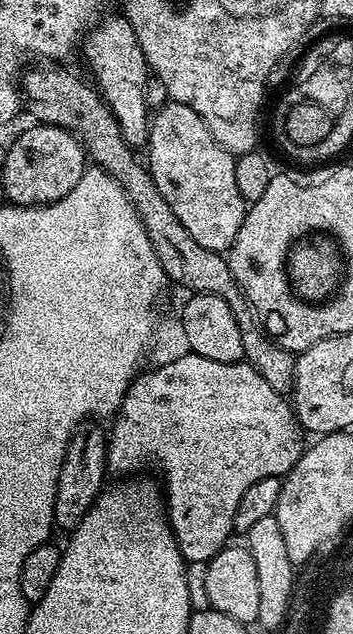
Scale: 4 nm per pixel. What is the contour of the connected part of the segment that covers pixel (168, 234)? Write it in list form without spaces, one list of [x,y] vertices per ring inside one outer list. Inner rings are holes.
[[[37,64],[24,71],[19,86],[23,91],[23,102],[27,110],[37,117],[34,119],[38,123],[72,130],[80,138],[88,157],[102,170],[106,170],[131,200],[151,240],[151,248],[155,248],[155,256],[166,279],[170,283],[178,282],[179,285],[186,286],[193,294],[210,294],[219,296],[219,300],[227,300],[227,308],[235,312],[235,320],[243,336],[244,361],[256,368],[267,380],[267,384],[271,384],[276,390],[292,391],[294,351],[284,350],[265,333],[265,327],[261,325],[249,301],[245,299],[245,293],[239,288],[228,261],[218,251],[203,248],[203,244],[198,244],[191,237],[191,232],[187,232],[187,228],[179,224],[179,216],[171,212],[171,204],[163,200],[163,192],[159,192],[155,180],[149,175],[148,165],[142,159],[140,162],[133,155],[136,154],[134,147],[123,140],[117,121],[100,93],[88,81],[85,83],[83,79],[76,78],[71,71],[64,70],[61,66],[64,65]]]

